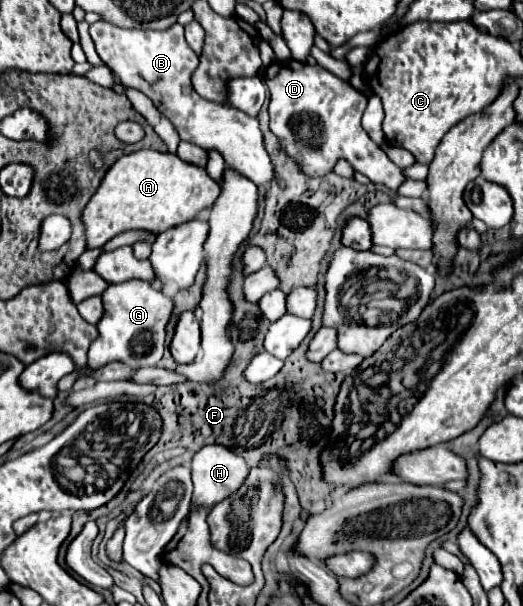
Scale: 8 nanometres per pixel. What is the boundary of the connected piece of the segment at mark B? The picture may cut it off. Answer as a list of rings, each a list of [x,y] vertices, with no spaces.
[[[98,21],[90,25],[90,37],[96,53],[112,69],[112,73],[118,75],[126,87],[134,87],[150,97],[156,109],[172,121],[182,141],[194,143],[202,149],[220,151],[230,167],[238,167],[238,171],[256,185],[268,185],[274,179],[274,165],[264,149],[258,119],[242,115],[242,111],[234,111],[232,107],[206,101],[194,91],[190,77],[198,67],[198,55],[188,47],[182,25],[174,23],[164,31],[142,31]]]

